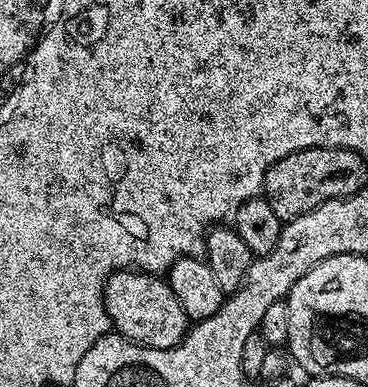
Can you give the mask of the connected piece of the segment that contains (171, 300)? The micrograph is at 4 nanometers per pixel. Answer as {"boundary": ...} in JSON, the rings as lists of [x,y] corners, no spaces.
{"boundary":[[[136,270],[115,272],[105,283],[105,309],[110,325],[125,339],[144,348],[176,348],[191,324],[168,282],[160,275]]]}

